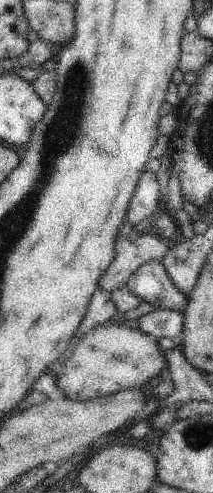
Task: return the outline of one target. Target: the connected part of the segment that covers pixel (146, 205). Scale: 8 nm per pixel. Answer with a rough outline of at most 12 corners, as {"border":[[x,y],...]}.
{"border":[[146,171],[130,201],[128,219],[138,225],[161,212],[160,183]]}

